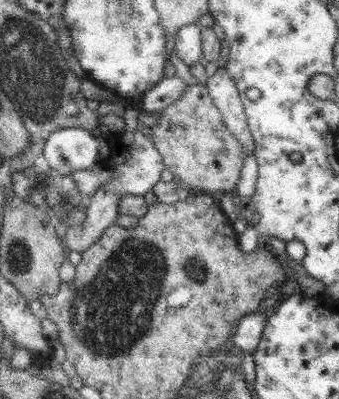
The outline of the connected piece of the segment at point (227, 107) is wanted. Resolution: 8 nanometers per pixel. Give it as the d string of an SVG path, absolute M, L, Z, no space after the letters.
M218 68L215 73L205 79L207 92L212 98L217 110L223 116L223 124L229 132L239 140L245 150L245 155L254 154L255 141L248 126L248 118L244 111L237 86L225 68Z

